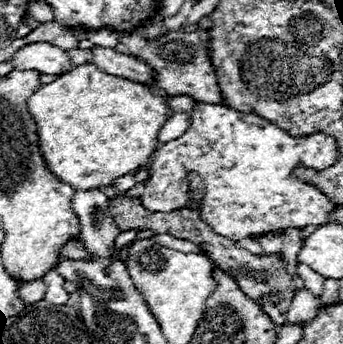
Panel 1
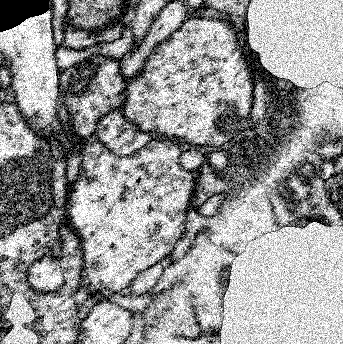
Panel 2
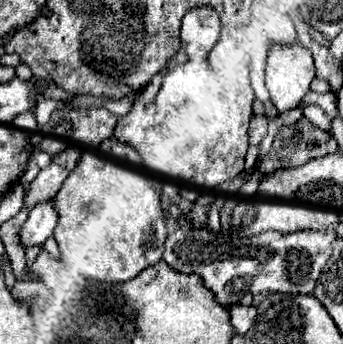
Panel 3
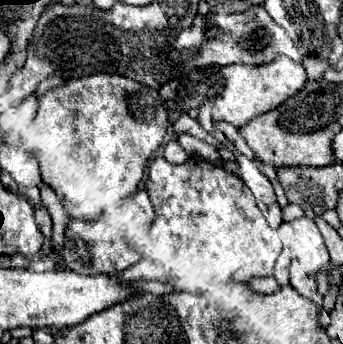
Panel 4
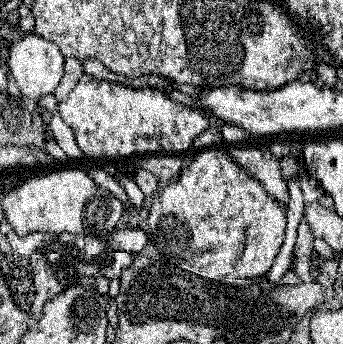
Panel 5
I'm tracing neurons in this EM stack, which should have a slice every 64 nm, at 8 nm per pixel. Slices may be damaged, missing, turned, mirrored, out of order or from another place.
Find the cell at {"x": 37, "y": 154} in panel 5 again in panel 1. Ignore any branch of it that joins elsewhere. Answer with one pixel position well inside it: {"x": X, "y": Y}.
{"x": 232, "y": 331}

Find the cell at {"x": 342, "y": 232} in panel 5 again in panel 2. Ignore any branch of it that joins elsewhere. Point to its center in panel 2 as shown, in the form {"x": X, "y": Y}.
{"x": 147, "y": 10}

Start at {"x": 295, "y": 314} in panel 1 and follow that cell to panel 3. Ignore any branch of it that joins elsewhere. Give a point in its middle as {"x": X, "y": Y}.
{"x": 314, "y": 114}

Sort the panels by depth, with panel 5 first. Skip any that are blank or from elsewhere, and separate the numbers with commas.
5, 4, 2, 3, 1

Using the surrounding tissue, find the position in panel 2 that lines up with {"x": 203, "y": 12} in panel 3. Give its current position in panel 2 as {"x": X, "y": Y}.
{"x": 33, "y": 283}

